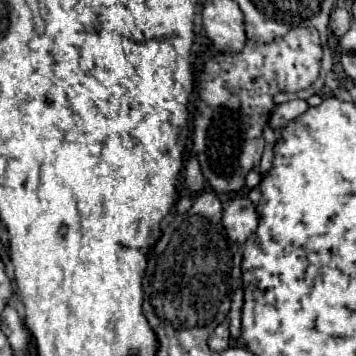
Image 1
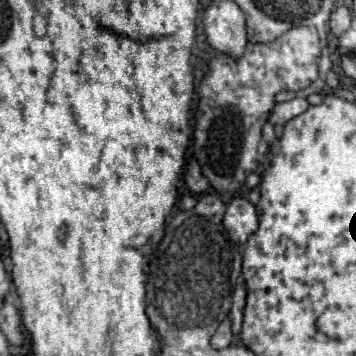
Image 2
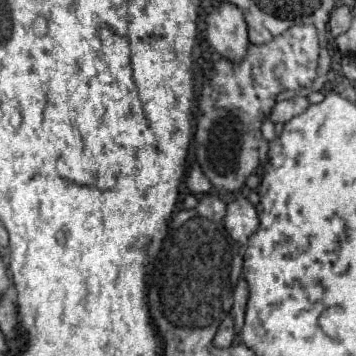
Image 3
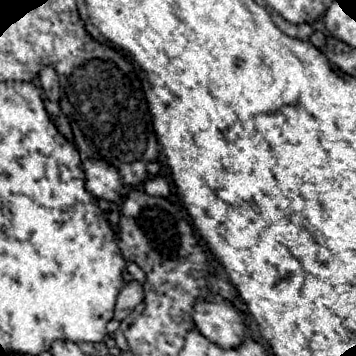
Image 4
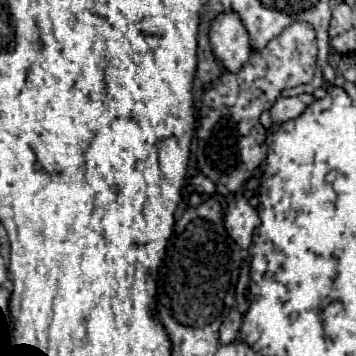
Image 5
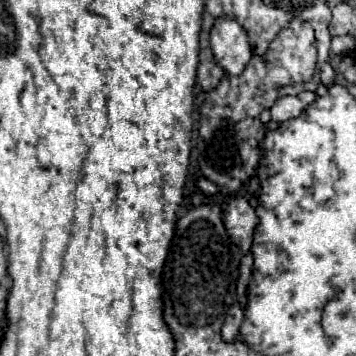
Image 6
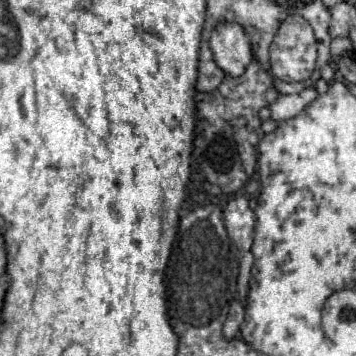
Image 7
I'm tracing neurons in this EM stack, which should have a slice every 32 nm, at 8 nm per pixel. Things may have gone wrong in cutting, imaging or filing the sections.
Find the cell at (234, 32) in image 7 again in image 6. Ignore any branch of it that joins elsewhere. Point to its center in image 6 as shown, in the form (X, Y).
(229, 42)

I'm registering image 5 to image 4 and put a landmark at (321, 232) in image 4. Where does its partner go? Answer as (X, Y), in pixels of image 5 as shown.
(93, 51)

